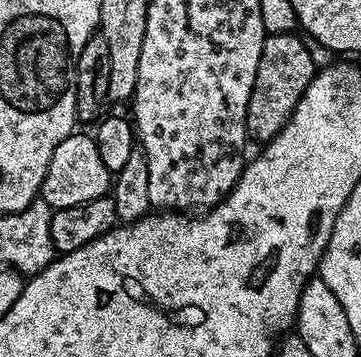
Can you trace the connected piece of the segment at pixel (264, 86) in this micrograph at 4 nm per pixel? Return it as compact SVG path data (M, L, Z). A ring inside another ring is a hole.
M297 33L267 34L260 52L260 68L256 68L256 84L248 104L246 133L258 144L271 142L288 124L296 104L304 96L308 84L314 78L316 65L310 50L298 39Z

